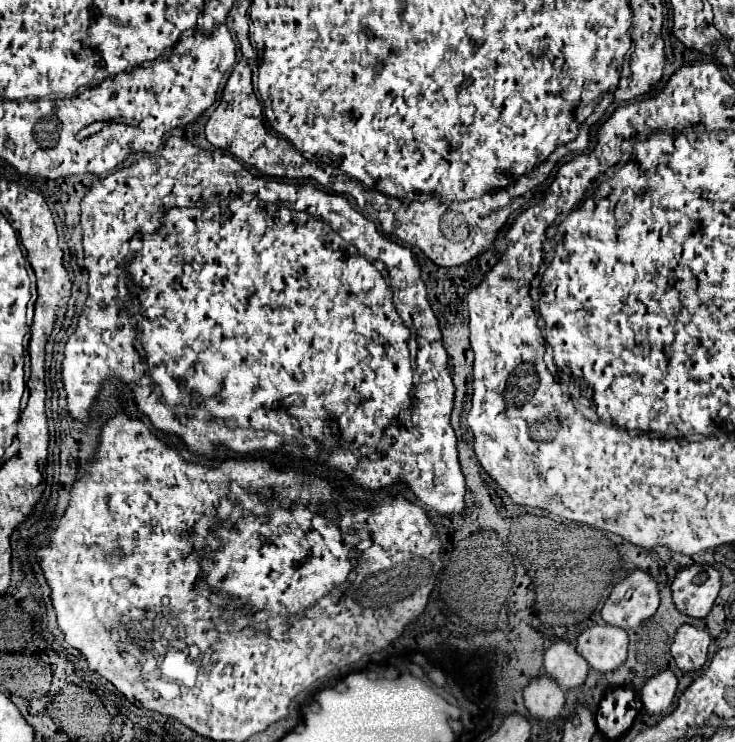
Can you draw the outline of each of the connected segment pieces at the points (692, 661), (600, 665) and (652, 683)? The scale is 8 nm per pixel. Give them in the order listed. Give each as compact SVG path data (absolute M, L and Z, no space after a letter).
M691 625L679 627L675 641L671 645L671 655L677 667L683 673L701 671L707 661L707 647L709 647L709 633L703 629L695 629Z
M595 625L583 631L577 639L577 651L599 673L619 669L627 661L627 633L611 625Z
M661 671L651 677L641 689L641 701L647 715L663 715L673 703L677 679L671 671Z

